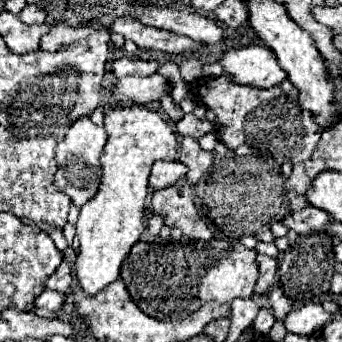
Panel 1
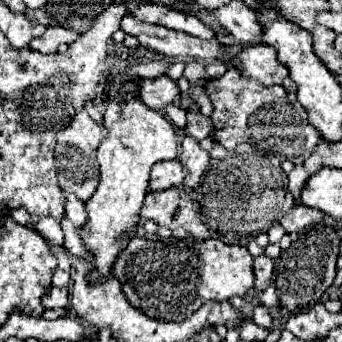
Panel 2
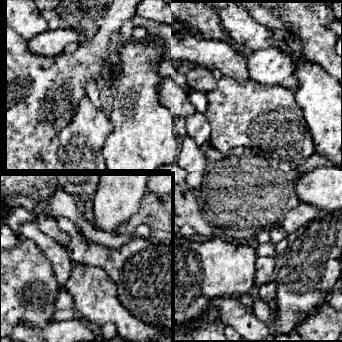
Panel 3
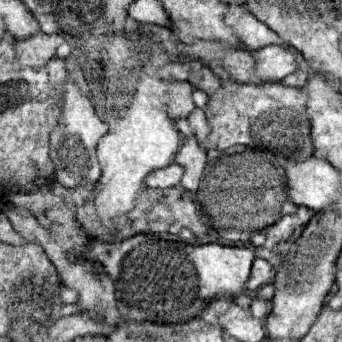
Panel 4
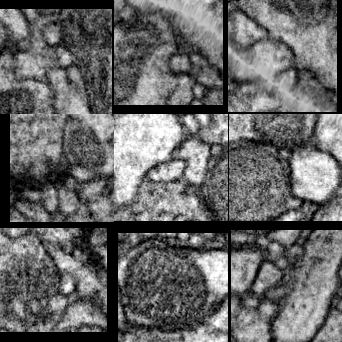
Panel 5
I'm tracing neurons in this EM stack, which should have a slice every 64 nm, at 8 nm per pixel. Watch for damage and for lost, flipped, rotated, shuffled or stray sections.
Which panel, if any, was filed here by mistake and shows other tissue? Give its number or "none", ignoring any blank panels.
none

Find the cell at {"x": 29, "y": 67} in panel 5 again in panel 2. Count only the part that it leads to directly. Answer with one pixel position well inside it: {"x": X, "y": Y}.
{"x": 54, "y": 37}

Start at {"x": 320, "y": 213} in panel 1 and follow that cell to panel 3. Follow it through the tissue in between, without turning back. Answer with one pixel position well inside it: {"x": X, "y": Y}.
{"x": 304, "y": 215}

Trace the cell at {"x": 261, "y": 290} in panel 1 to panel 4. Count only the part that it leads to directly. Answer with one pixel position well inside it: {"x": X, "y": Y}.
{"x": 261, "y": 274}

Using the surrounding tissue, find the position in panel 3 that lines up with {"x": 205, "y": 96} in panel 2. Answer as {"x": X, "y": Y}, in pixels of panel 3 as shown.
{"x": 204, "y": 98}

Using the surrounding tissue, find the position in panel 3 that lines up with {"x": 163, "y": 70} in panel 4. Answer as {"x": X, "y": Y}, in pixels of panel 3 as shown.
{"x": 170, "y": 67}

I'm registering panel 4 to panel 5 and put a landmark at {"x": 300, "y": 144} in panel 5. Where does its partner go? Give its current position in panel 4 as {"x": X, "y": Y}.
{"x": 296, "y": 150}

